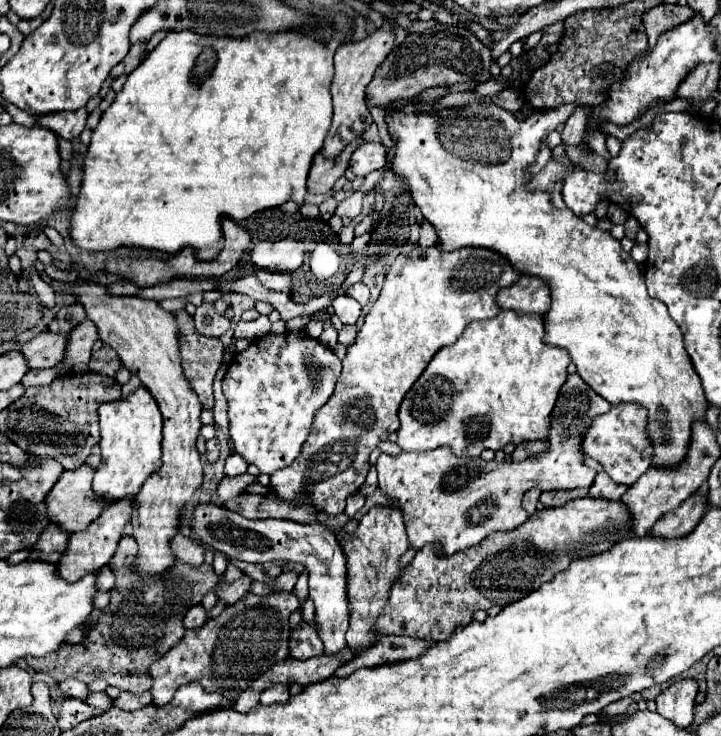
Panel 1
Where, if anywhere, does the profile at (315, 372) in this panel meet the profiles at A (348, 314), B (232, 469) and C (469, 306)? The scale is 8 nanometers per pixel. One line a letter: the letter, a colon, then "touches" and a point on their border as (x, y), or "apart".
A: apart
B: touches (242, 457)
C: touches (313, 422)

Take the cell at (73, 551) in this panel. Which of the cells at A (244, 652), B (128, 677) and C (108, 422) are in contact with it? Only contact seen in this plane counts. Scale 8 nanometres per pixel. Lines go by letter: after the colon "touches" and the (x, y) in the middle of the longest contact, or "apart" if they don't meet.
A: apart
B: touches (116, 549)
C: touches (121, 498)

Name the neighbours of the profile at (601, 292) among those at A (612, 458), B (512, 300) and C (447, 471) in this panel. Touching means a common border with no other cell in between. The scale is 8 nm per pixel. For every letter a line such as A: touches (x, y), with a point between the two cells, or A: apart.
A: touches (645, 428)
B: touches (547, 285)
C: touches (594, 389)

